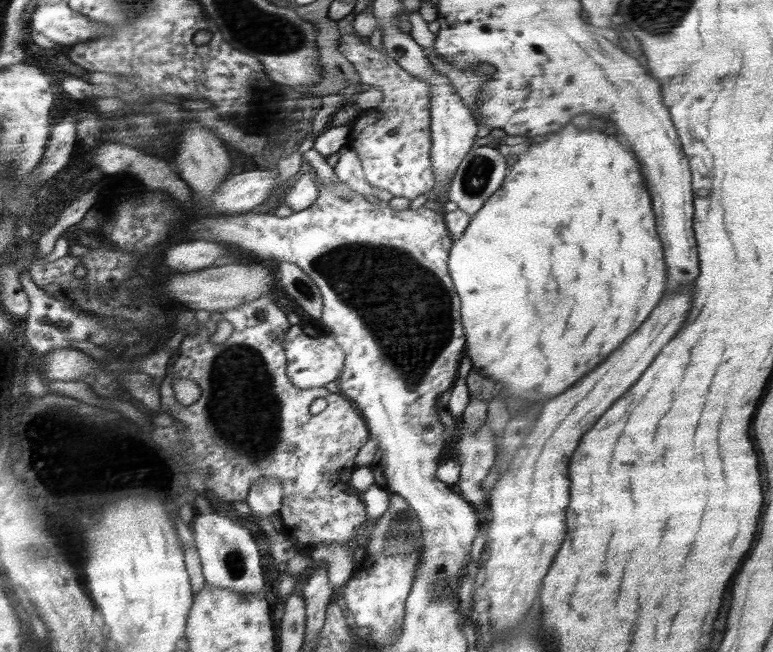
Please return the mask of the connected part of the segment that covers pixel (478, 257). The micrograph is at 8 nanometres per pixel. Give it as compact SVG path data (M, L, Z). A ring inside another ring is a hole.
M580 130L572 134L554 133L548 136L548 140L532 146L521 144L518 162L506 168L502 186L486 200L476 214L471 215L466 231L460 239L453 241L448 253L448 271L461 300L461 322L466 337L465 351L474 369L490 377L495 384L502 382L504 384L502 392L508 392L510 400L526 398L534 401L540 398L554 398L556 394L560 394L556 390L564 392L574 382L578 382L582 374L596 368L596 364L600 364L610 352L614 352L618 344L648 318L648 314L663 298L666 290L666 264L664 264L662 241L658 236L657 225L656 216L652 212L652 198L646 188L641 164L632 151L626 150L614 136L596 130Z

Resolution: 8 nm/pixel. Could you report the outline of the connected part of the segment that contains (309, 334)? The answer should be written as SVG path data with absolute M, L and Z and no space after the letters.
M300 323L292 325L286 333L278 335L276 341L282 342L286 356L286 376L296 388L309 389L325 387L334 382L344 368L345 354L336 343L334 336L319 335Z

